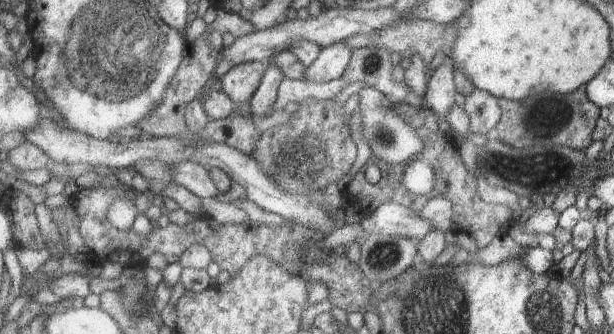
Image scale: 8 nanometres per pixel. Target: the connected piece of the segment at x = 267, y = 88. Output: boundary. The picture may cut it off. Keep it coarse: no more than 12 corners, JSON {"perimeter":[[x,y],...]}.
{"perimeter":[[277,65],[266,75],[249,102],[262,118],[274,113],[278,89],[285,77]]}

